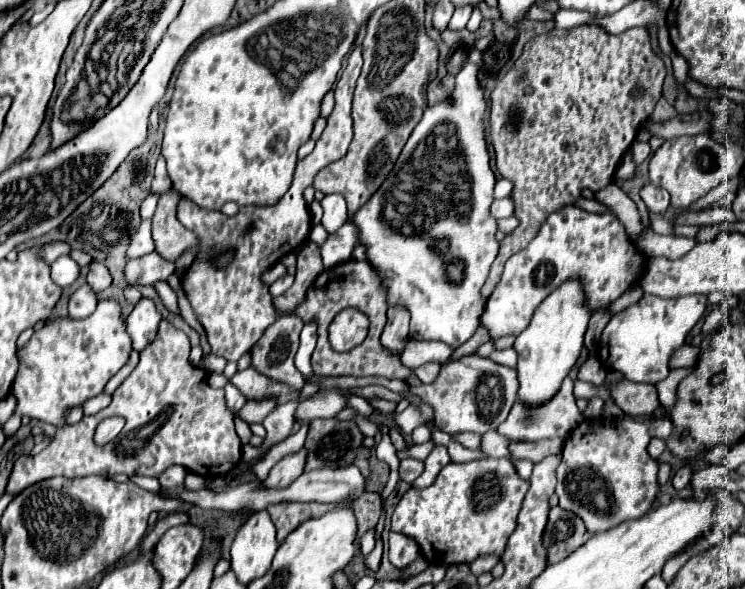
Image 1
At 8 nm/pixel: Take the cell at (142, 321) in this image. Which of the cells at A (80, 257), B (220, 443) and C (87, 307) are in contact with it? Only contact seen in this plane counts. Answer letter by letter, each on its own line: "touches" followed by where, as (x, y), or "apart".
A: apart
B: touches (155, 335)
C: apart

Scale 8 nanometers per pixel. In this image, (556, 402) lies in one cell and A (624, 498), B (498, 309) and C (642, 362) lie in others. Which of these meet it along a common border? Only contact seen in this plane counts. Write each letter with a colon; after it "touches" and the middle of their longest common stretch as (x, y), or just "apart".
A: touches (573, 429)
B: apart
C: apart

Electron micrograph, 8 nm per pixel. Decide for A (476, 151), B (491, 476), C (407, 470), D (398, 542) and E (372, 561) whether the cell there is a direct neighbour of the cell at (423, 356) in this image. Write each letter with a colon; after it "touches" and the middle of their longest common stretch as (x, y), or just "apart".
A: touches (432, 340)
B: apart
C: apart
D: apart
E: apart

